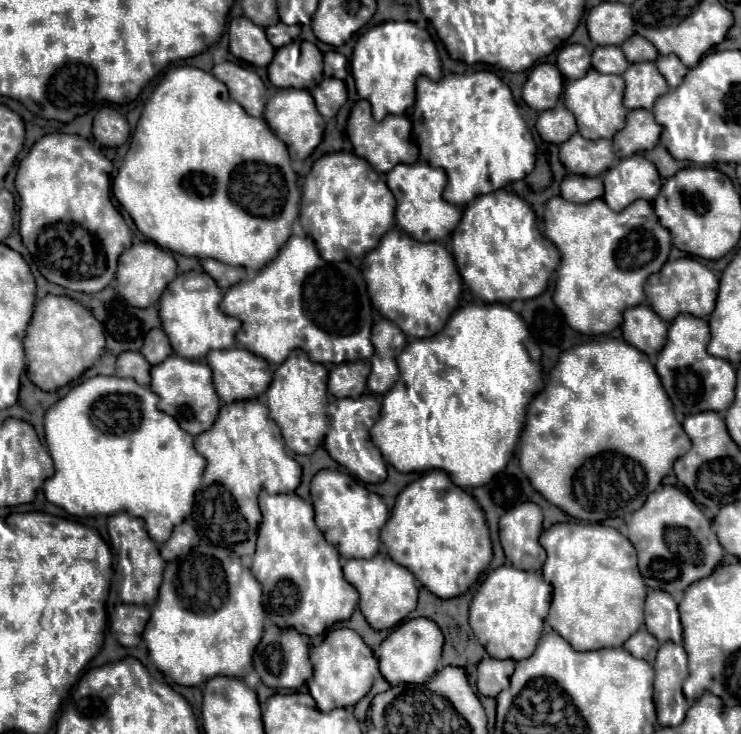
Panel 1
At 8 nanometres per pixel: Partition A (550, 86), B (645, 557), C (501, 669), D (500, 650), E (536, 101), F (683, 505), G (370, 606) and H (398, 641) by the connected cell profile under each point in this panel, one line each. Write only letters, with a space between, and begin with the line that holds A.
A E
B F
C
D
G
H

